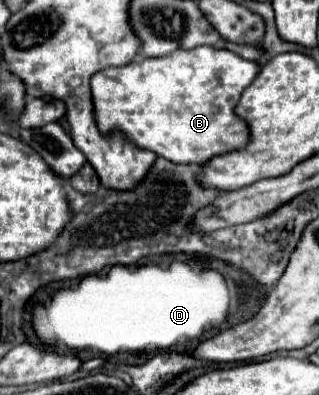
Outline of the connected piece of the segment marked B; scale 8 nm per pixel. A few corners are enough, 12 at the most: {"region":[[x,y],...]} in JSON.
{"region":[[225,47],[91,77],[101,133],[173,163],[243,149],[259,73]]}

